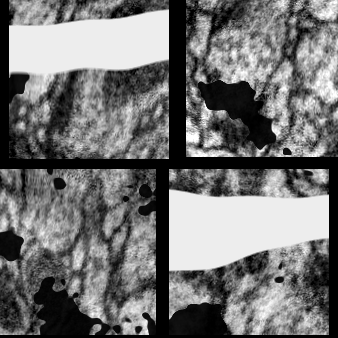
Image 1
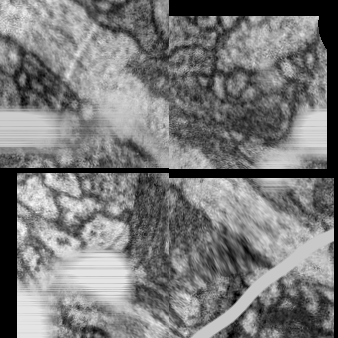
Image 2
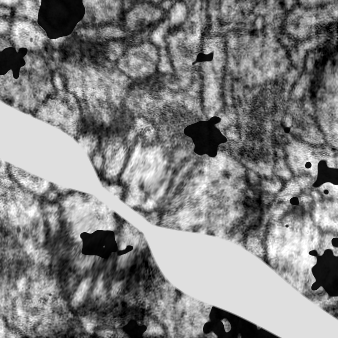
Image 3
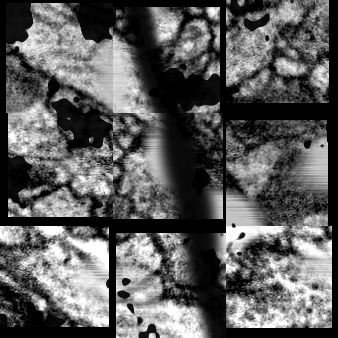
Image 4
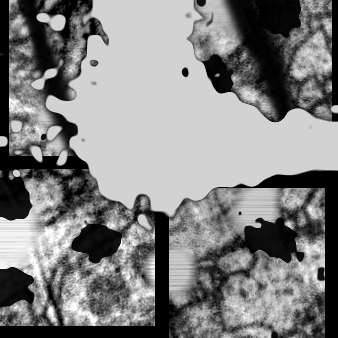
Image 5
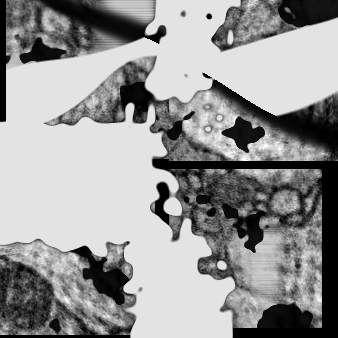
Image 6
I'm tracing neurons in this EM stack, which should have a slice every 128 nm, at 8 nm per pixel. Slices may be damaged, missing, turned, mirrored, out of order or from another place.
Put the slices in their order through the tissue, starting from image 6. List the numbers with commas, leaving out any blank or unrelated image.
6, 4, 2, 5, 3, 1

